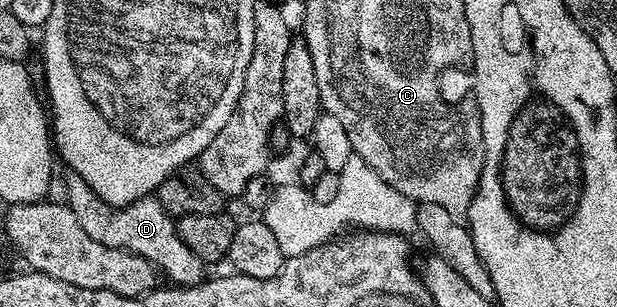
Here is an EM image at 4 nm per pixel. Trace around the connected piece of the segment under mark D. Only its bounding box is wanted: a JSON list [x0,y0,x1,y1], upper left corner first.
[65,176,206,288]

